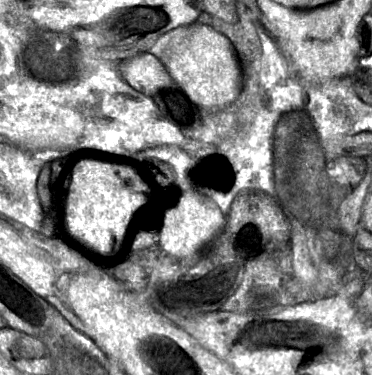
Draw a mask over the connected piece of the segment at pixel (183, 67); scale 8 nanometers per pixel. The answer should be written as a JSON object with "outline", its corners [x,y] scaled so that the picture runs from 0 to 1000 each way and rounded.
{"outline":[[[524,59],[513,67],[505,101],[468,128],[449,131],[430,157],[476,221],[540,291],[597,291],[624,277],[645,253],[653,235],[653,200],[637,141],[621,109],[562,69]]]}

